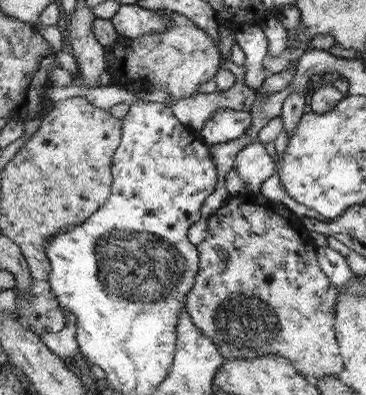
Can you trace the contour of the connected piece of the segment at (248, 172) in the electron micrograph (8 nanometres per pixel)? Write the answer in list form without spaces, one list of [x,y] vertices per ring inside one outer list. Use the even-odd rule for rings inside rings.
[[[258,138],[238,152],[234,169],[238,170],[246,190],[259,192],[262,182],[274,174],[275,159],[270,154],[266,154],[266,148],[262,146]]]

